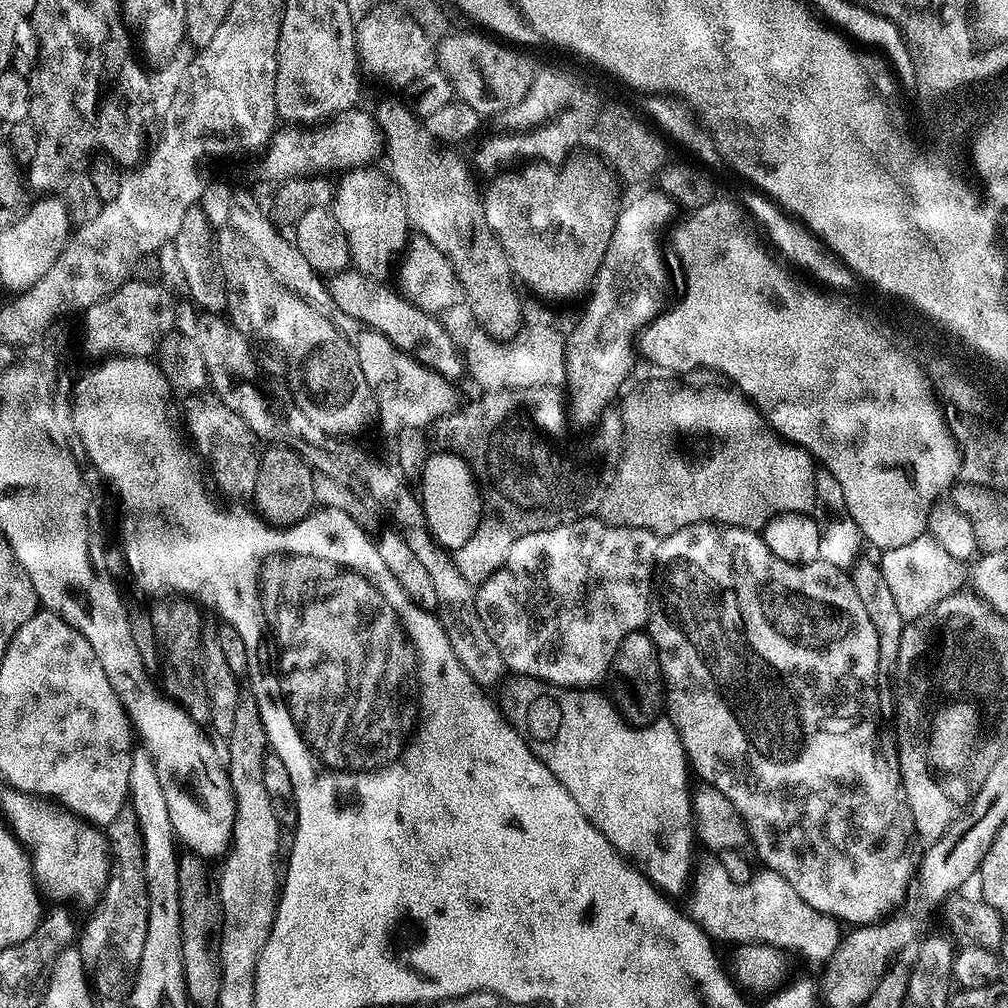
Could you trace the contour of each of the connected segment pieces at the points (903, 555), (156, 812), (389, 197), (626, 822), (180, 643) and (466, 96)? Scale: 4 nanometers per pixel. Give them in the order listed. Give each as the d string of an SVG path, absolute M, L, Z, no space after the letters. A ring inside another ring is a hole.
M919 536L906 546L885 549L881 553L880 565L883 576L893 591L894 602L904 620L916 620L954 592L961 591L968 580L967 565L951 557L932 536Z
M147 758L132 761L128 795L132 813L138 818L140 833L144 839L144 877L146 878L146 898L148 899L148 917L146 918L146 943L142 946L142 962L136 971L134 986L138 990L158 990L160 988L160 964L167 960L182 958L182 906L180 905L180 887L178 886L178 849L176 833L172 831L170 812L166 810L166 798L162 795L162 786L158 786L158 776L154 774L152 762Z
M365 166L341 175L339 177L340 184L338 180L334 188L330 211L338 222L342 234L348 240L351 267L363 274L363 276L369 276L371 280L387 281L389 279L388 271L391 268L393 271L394 261L403 253L410 239L410 225L400 188L397 184L392 183L391 175L387 171L375 172L374 169L375 167Z
M515 674L509 675L503 684L498 708L504 713L507 727L547 766L550 774L566 786L570 798L578 802L578 810L586 814L588 821L603 834L610 846L635 862L661 892L683 893L694 866L694 829L688 784L690 765L675 724L667 718L658 718L644 728L633 728L624 723L611 699L607 695L599 696L596 690L560 688L557 684L535 680L533 676Z
M184 594L169 595L169 600L160 600L150 608L154 638L158 646L158 684L165 696L179 708L183 708L193 720L204 722L209 719L208 695L202 686L200 673L200 633L202 620L193 601Z
M456 32L445 35L436 47L436 62L439 71L452 84L455 99L466 102L466 106L474 106L481 118L507 114L522 98L526 98L526 90L534 75L534 67L523 56L523 51L501 42L488 34L474 32Z

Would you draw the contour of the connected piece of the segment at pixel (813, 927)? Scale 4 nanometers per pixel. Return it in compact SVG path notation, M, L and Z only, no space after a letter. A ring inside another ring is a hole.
M708 858L695 865L690 880L687 915L713 941L729 940L729 945L772 944L789 953L802 952L810 960L826 962L834 954L842 939L841 925L824 916L814 906L802 902L794 886L782 874L760 870L757 876L735 884L723 859Z

